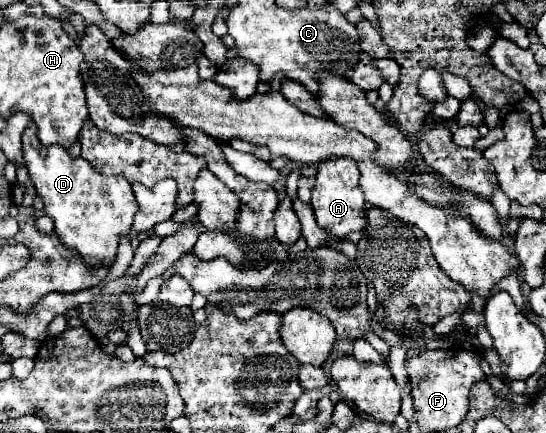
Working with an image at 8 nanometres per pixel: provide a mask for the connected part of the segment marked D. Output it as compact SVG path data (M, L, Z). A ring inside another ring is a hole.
M32 123L22 137L24 161L34 181L36 193L44 201L44 213L54 221L54 233L72 251L80 253L88 267L108 267L116 259L120 237L130 235L136 199L130 183L124 177L106 177L84 159L72 159L60 145L42 147L36 137L36 125Z

